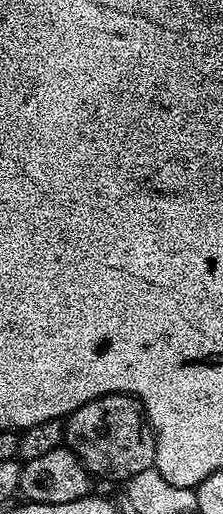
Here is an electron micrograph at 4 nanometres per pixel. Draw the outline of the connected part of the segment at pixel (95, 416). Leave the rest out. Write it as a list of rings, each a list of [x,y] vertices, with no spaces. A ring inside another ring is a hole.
[[[124,392],[100,396],[75,410],[64,421],[65,444],[81,460],[81,465],[97,476],[128,481],[130,476],[154,467],[155,438],[153,428],[145,419],[141,402]]]

